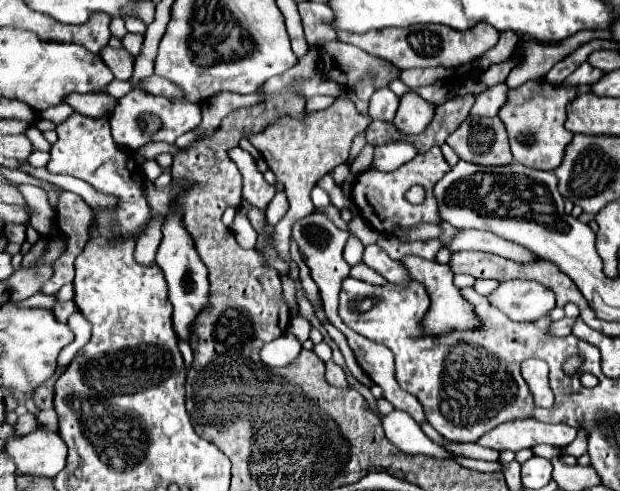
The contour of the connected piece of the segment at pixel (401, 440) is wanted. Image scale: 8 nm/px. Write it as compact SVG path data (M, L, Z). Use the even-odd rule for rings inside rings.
M395 410L381 418L381 424L385 428L385 436L405 454L425 454L433 458L449 458L455 456L435 444L431 438L425 436L421 426L405 412Z

